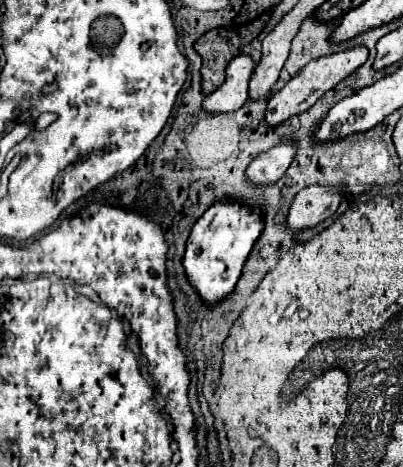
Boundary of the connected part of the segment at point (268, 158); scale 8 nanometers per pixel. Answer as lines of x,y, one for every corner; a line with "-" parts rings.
282,143
270,151
264,151
260,155
254,157
254,161
248,165
246,173
248,173
248,181
250,183
264,183
264,185
272,185
276,183
288,169
292,157
294,157
296,149
292,143

